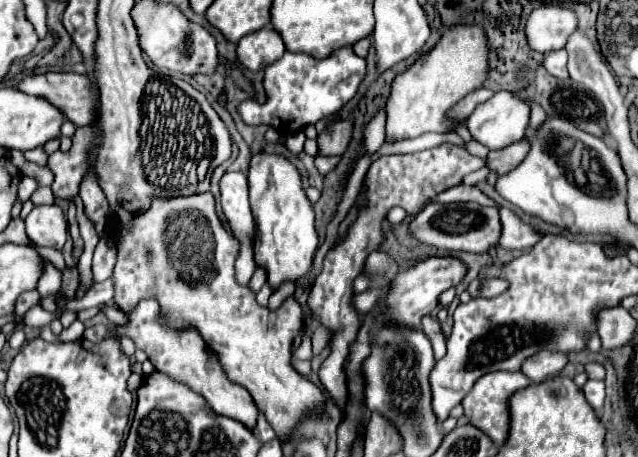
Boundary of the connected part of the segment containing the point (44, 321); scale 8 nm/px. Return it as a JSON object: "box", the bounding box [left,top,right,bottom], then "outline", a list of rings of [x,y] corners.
{"box":[23,301,53,327],"outline":[[[41,301],[37,305],[33,305],[25,315],[23,315],[23,325],[27,327],[41,327],[41,325],[49,325],[53,319],[53,313],[45,311],[41,307]]]}

